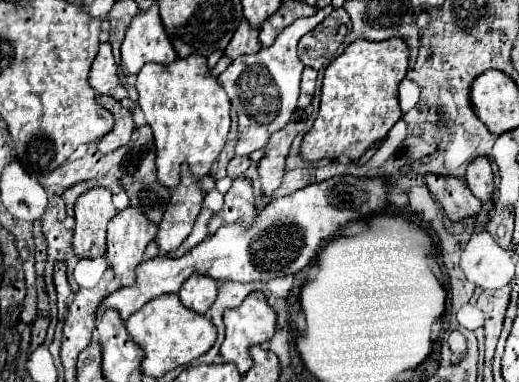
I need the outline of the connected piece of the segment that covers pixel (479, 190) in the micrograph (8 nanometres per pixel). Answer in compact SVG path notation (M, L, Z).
M475 157L467 171L465 171L465 183L469 185L469 189L473 191L475 197L479 197L481 201L489 201L493 197L493 171L491 171L491 163L489 157Z

